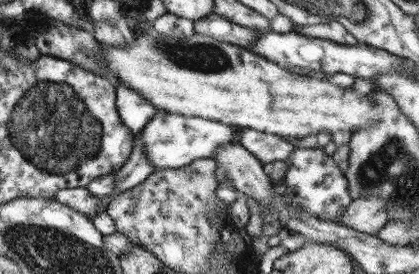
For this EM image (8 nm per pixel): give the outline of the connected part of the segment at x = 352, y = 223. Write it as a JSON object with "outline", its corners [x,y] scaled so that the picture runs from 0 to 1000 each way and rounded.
{"outline":[[[857,719],[835,734],[833,752],[809,792],[807,818],[845,843],[895,858],[924,814],[919,737],[909,719]]]}

